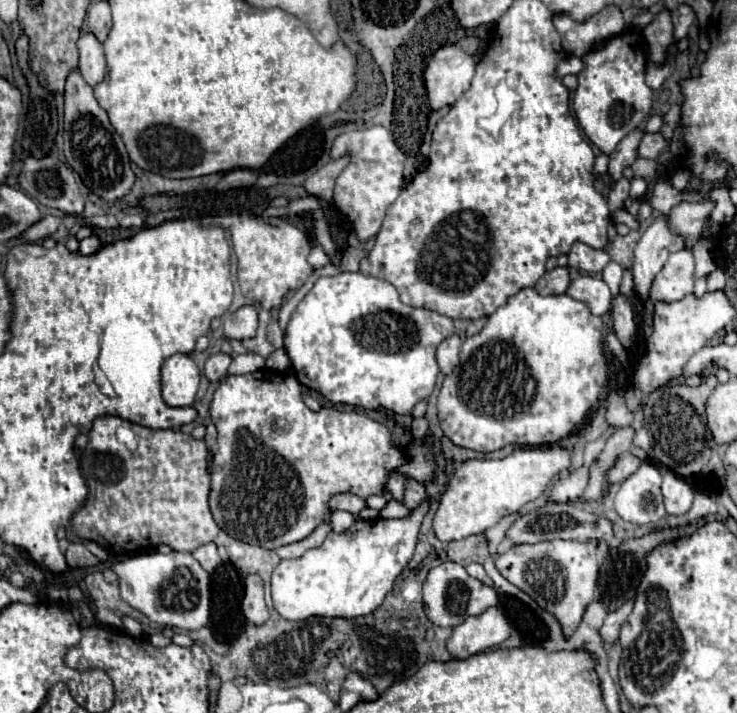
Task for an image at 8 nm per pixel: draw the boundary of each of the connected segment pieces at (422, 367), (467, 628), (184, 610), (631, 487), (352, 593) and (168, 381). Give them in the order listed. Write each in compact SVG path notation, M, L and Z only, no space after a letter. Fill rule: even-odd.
M337 273L333 277L319 277L313 289L297 305L287 325L285 351L293 363L297 381L321 393L331 403L363 409L383 407L399 415L409 415L419 401L427 401L433 393L439 373L435 349L453 333L453 319L401 303L391 283L363 273Z
M489 607L477 617L465 619L457 625L447 641L453 659L467 659L475 653L487 651L503 643L511 633L511 625L499 607Z
M147 553L113 563L111 569L119 579L121 599L147 615L151 621L185 631L195 631L209 625L210 575L191 553Z
M643 463L621 483L619 493L615 495L615 511L621 519L637 525L655 523L665 517L661 473L655 465Z
M429 499L417 509L409 511L409 517L401 519L357 519L345 533L329 533L319 547L309 549L297 559L283 559L271 577L273 605L281 617L289 621L307 619L313 615L327 617L359 617L375 611L385 595L391 591L393 581L411 561L417 533L425 513L429 511Z
M173 355L161 367L161 397L171 407L193 405L199 389L199 369L189 355Z

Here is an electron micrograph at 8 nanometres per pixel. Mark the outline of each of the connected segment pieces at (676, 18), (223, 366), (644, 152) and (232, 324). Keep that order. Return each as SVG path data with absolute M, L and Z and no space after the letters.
M679 5L679 7L675 9L675 13L673 13L673 25L675 25L675 29L673 29L673 39L675 39L675 41L687 37L687 31L689 31L693 19L695 19L695 11L693 11L689 5Z
M215 353L215 355L211 355L211 357L205 361L205 377L207 377L211 383L221 381L221 379L227 375L229 363L231 363L231 357L225 355L225 353Z
M661 133L643 135L643 139L641 139L641 143L639 143L639 149L637 149L637 155L639 155L639 157L645 157L645 159L655 159L665 145L667 145L667 143L665 143L665 139L661 137Z
M245 305L231 315L225 315L223 319L223 335L227 339L237 341L251 339L255 337L255 329L257 329L257 309L253 305Z

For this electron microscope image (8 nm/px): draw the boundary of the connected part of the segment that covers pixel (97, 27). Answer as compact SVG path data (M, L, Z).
M95 1L89 11L87 11L87 19L85 19L85 29L95 33L99 41L105 41L109 29L111 29L111 9L107 1Z

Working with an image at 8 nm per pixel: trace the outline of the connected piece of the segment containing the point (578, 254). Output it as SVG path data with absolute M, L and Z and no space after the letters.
M573 243L569 251L569 267L579 269L581 273L601 273L609 263L609 255L603 249L593 249L585 243Z

